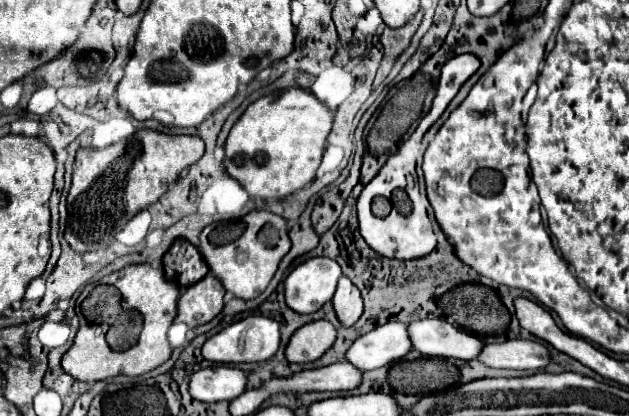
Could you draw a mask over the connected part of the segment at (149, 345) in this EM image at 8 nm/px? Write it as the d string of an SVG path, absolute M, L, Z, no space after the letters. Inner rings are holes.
M130 264L118 272L112 272L110 276L104 276L100 280L100 284L116 286L122 294L122 306L144 314L142 334L132 348L128 348L124 352L116 352L108 346L108 342L104 338L106 324L80 326L72 348L62 356L62 368L80 382L98 382L98 380L112 378L118 374L140 376L140 374L146 374L146 372L158 368L160 364L164 364L172 354L172 346L168 342L168 328L172 326L172 322L176 318L176 306L178 306L178 298L182 294L180 286L174 284L172 280L168 280L160 266L156 268L152 264Z

